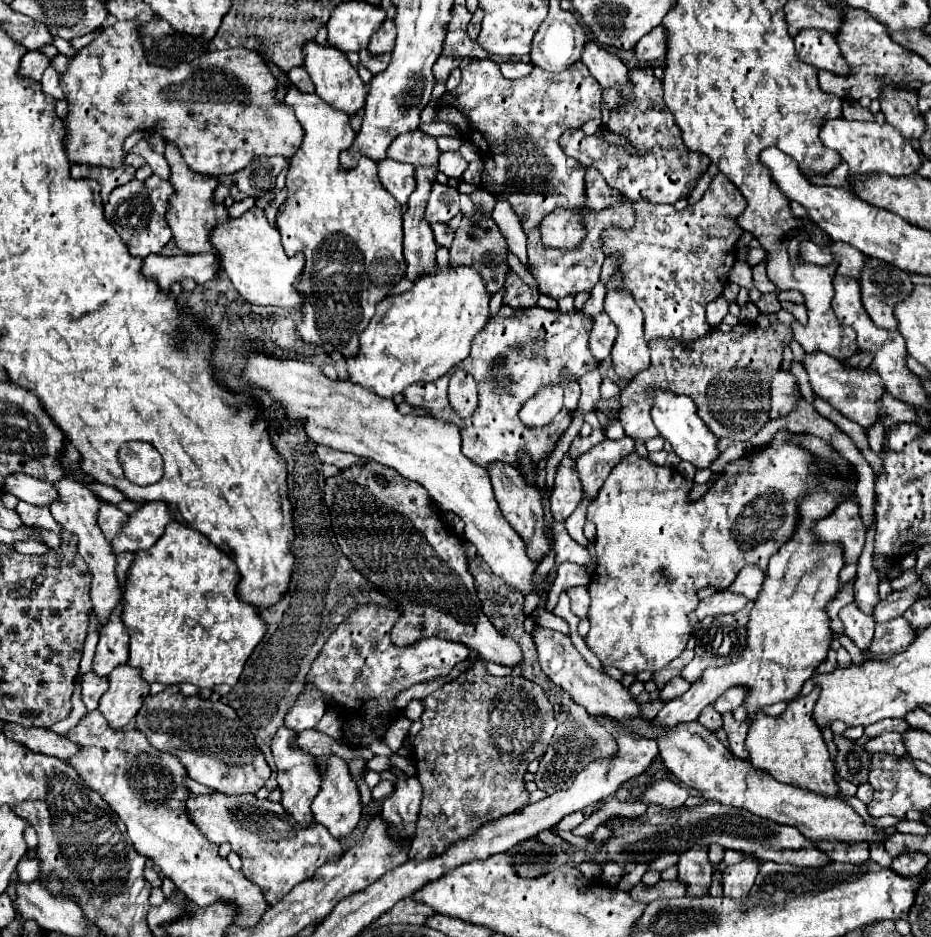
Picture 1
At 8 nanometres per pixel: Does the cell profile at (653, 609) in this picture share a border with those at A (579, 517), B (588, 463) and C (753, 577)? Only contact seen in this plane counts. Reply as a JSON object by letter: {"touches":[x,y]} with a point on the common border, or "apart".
{"A":{"touches":[586,511]},"B":{"touches":[610,472]},"C":{"touches":[742,568]}}

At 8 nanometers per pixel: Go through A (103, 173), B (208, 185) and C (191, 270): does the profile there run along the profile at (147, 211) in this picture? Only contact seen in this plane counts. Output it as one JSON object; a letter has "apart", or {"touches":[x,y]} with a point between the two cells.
{"A":{"touches":[118,186]},"B":{"touches":[168,208]},"C":{"touches":[151,253]}}

